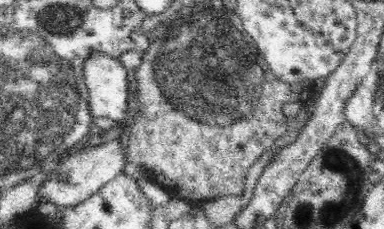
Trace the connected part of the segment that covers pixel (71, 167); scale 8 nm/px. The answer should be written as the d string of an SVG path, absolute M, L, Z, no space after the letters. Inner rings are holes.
M118 136L104 144L95 141L74 156L60 161L48 182L40 187L38 199L50 201L57 208L72 209L80 205L80 202L91 198L102 186L115 180L118 174L124 173L126 163L126 150L122 148Z

